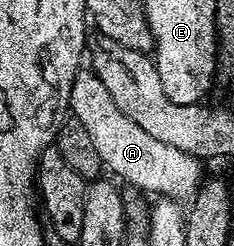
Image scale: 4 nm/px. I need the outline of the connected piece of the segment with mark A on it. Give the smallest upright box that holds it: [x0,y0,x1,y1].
[67,70,201,201]

